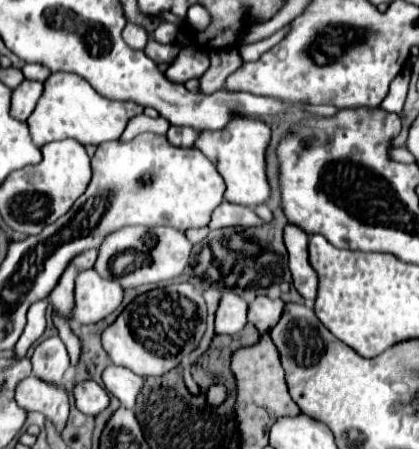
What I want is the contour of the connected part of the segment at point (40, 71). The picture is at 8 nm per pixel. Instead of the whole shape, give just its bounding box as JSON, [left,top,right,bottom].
[23,64,49,82]

